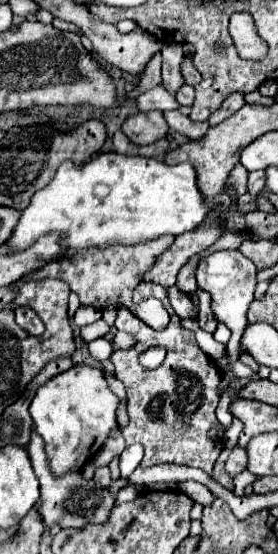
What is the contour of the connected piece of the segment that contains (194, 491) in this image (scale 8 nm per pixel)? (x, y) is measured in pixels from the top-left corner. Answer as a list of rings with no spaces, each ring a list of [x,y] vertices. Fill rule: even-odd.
[[[184,481],[178,483],[178,487],[182,492],[189,495],[194,502],[200,503],[204,506],[210,505],[215,500],[211,491],[205,485],[197,481]]]

